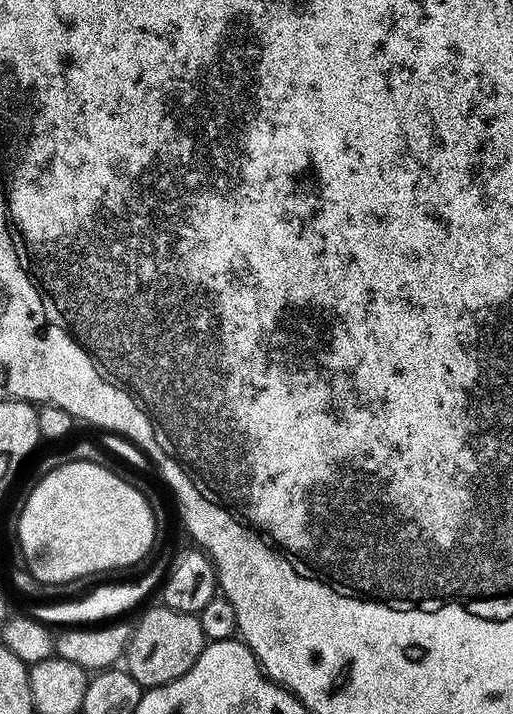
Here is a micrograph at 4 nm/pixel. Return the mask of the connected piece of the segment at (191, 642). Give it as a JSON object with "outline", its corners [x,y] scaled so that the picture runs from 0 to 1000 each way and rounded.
{"outline":[[[306,849],[267,871],[265,880],[261,874],[238,924],[248,941],[283,965],[314,964],[372,938],[400,901],[388,861]]]}

